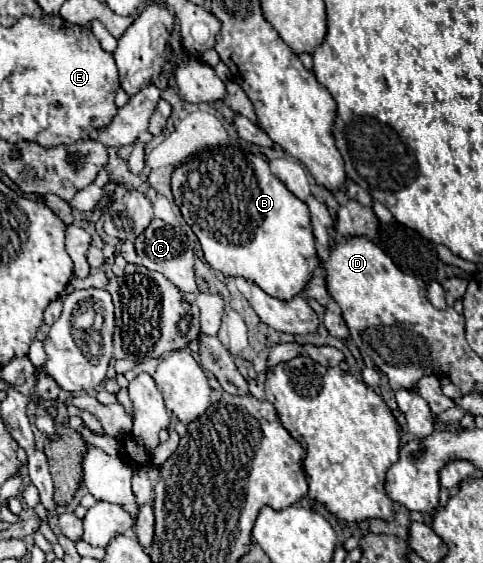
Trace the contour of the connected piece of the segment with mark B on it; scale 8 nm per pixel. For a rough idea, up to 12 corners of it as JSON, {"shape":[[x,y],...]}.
{"shape":[[202,150],[172,192],[214,270],[280,300],[320,264],[264,158]]}

